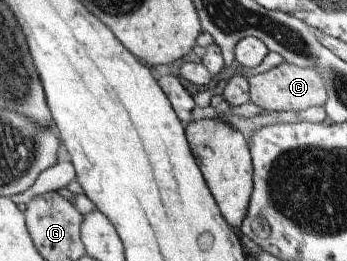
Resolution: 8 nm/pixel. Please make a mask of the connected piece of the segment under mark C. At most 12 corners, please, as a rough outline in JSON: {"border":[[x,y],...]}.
{"border":[[281,61],[249,77],[250,102],[267,113],[327,103],[313,67]]}

